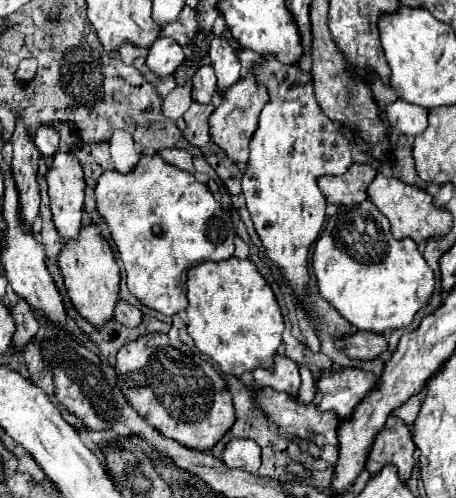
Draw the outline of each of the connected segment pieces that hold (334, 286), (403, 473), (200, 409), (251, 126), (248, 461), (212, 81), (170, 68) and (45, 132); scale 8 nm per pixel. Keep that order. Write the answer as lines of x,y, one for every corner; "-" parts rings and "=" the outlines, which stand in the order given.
364,200
358,206
338,206
338,212
324,222
324,228
314,244
312,270
320,296
328,300
342,318
346,318
358,330
370,330
378,334
406,328
414,314
426,306
434,290
434,272
416,250
416,242
410,238
396,240
390,234
388,220
370,200
=
388,416
386,430
382,430
368,454
366,470
370,474
376,474
382,466
394,464
398,468
400,478
406,482
410,478
410,472
414,468
414,442
410,438
410,430
398,416
=
154,332
128,342
120,348
114,370
128,404
160,434
188,448
212,450
236,422
232,396
222,376
206,358
182,342
170,342
166,334
=
246,72
238,84
234,84
228,92
224,92
220,106
212,112
210,122
210,132
212,132
212,140
216,140
216,144
226,152
226,156
232,162
248,162
248,144
252,138
252,132
256,130
258,124
258,114
260,108
268,102
268,92
264,86
256,84
252,72
=
230,440
222,460
228,468
242,468
250,474
256,474
262,464
260,446
254,440
=
202,64
198,72
192,76
192,100
198,104
212,102
216,94
216,76
210,64
=
158,36
158,40
148,48
146,56
146,66
156,74
156,76
170,76
174,70
184,62
186,52
180,44
176,44
172,38
=
44,126
34,134
34,144
38,146
38,150
42,152
42,156
48,164
52,162
56,150
58,150
58,142
60,142
60,136
52,126

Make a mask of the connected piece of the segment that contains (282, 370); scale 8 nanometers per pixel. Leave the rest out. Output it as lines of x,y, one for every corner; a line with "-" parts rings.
276,354
276,356
274,356
274,366
272,366
272,370
256,368
252,374
254,374
256,388
270,386
272,390
278,390
278,392
298,394
298,388
300,388
298,364
296,364
294,360
290,360
288,356

